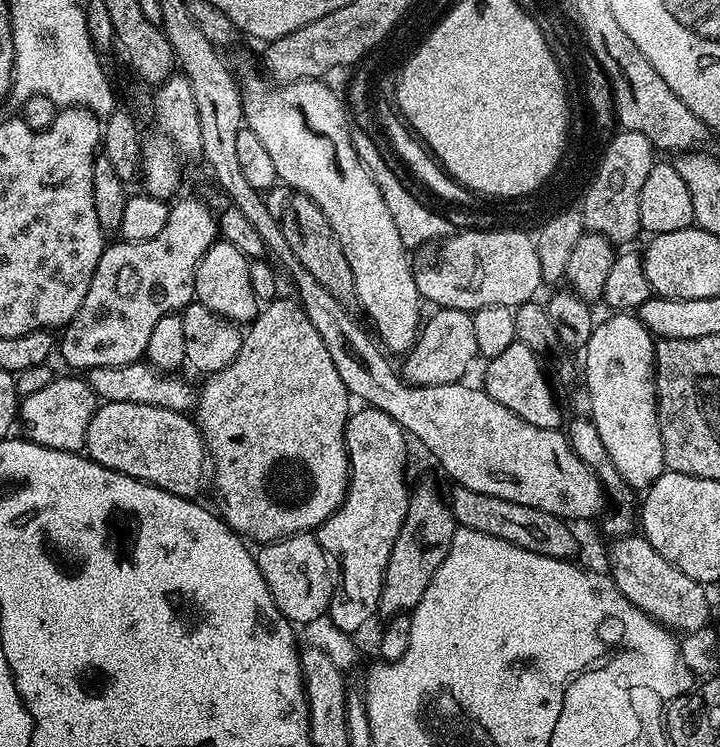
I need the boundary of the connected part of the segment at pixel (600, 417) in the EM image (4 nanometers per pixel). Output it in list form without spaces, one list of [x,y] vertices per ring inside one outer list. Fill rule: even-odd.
[[[612,314],[609,320],[602,322],[600,320],[595,325],[588,344],[582,349],[582,380],[583,383],[588,383],[588,400],[592,403],[590,415],[592,421],[598,426],[598,435],[601,436],[602,443],[606,445],[606,451],[610,453],[610,462],[614,462],[618,474],[622,474],[622,478],[633,490],[647,490],[666,471],[664,466],[664,451],[662,450],[662,438],[660,437],[660,423],[656,417],[656,350],[654,347],[654,337],[648,331],[648,327],[632,314]]]

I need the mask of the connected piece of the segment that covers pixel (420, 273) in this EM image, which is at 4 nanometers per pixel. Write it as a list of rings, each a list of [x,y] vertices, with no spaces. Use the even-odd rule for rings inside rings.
[[[457,231],[443,241],[442,245],[444,245],[444,249],[440,252],[440,261],[437,264],[428,264],[425,268],[417,267],[415,269],[416,285],[418,286],[421,297],[427,303],[429,300],[432,306],[436,308],[453,308],[454,310],[474,313],[482,306],[494,306],[495,304],[501,304],[502,306],[515,310],[520,304],[531,301],[536,296],[535,292],[539,288],[542,288],[542,281],[539,270],[538,250],[536,249],[535,239],[531,235],[528,237],[524,232],[459,232]]]

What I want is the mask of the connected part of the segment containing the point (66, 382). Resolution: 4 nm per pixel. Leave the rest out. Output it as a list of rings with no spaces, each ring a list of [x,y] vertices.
[[[68,374],[72,376],[60,376],[57,375],[53,380],[50,382],[50,386],[46,386],[43,390],[38,390],[34,394],[30,394],[29,396],[23,397],[19,401],[18,404],[18,424],[19,427],[24,427],[23,435],[27,437],[27,439],[33,440],[38,446],[46,446],[50,450],[62,450],[63,452],[84,452],[84,443],[86,442],[86,430],[90,426],[90,418],[94,413],[96,413],[98,407],[98,397],[95,393],[92,392],[91,386],[89,386],[87,379],[81,378],[80,380],[78,377],[79,375],[76,374]]]

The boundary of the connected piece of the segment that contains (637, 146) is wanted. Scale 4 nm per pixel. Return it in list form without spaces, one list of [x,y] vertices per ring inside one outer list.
[[[617,131],[602,149],[604,157],[591,177],[591,184],[582,196],[584,227],[589,232],[597,232],[617,246],[628,246],[636,235],[641,235],[638,198],[654,163],[654,149],[646,134]]]

